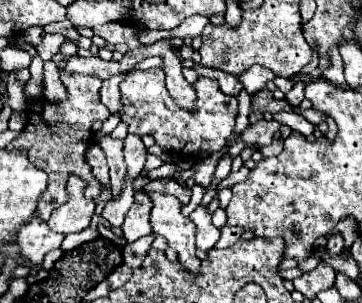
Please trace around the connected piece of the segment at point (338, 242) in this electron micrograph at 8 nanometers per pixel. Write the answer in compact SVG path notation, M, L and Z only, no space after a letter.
M332 234L330 238L328 238L328 244L326 244L326 250L332 254L332 256L336 256L336 254L340 254L340 250L344 248L344 238L342 238L342 234Z

